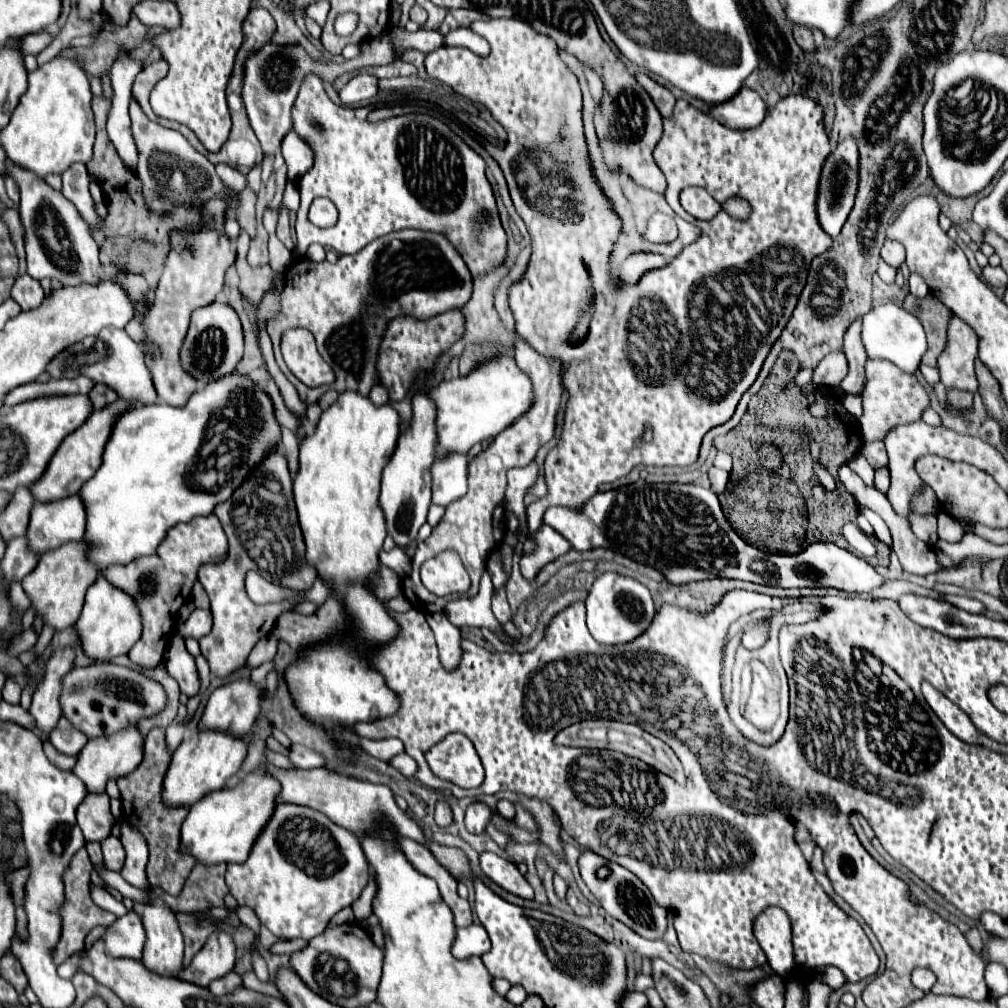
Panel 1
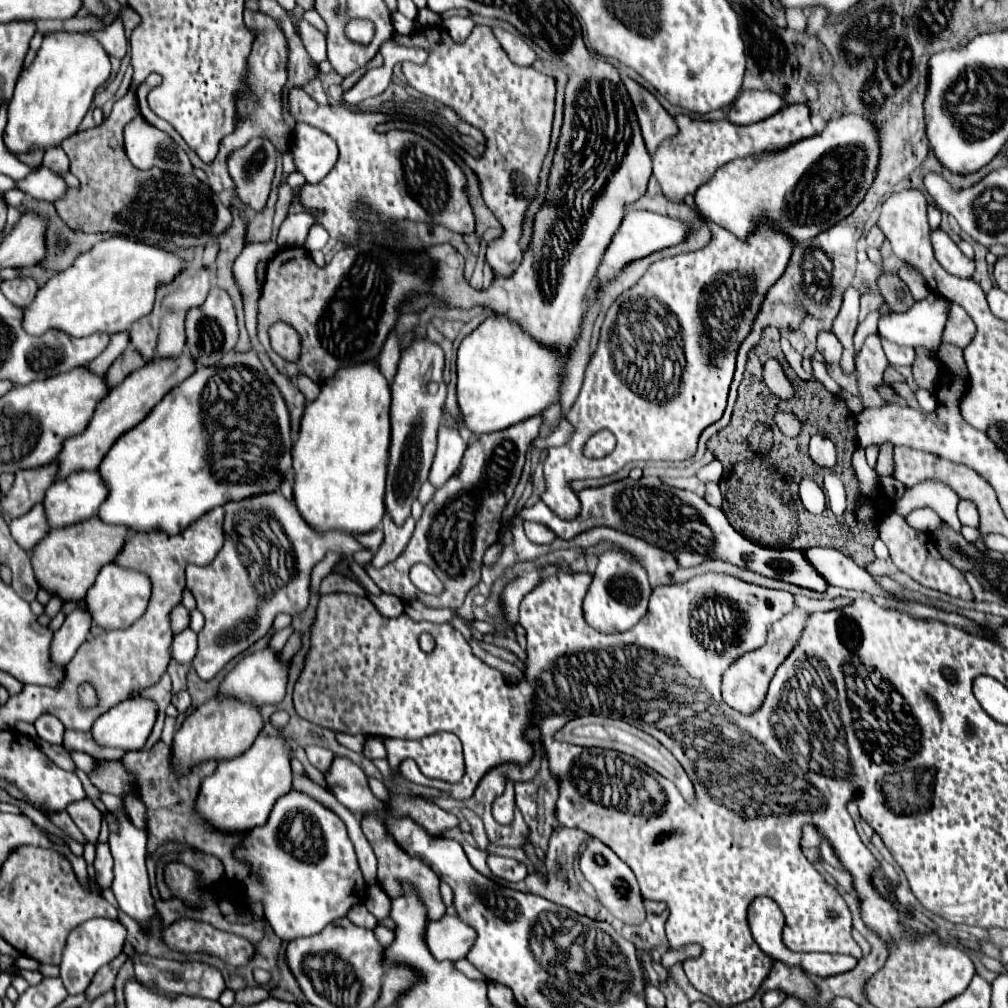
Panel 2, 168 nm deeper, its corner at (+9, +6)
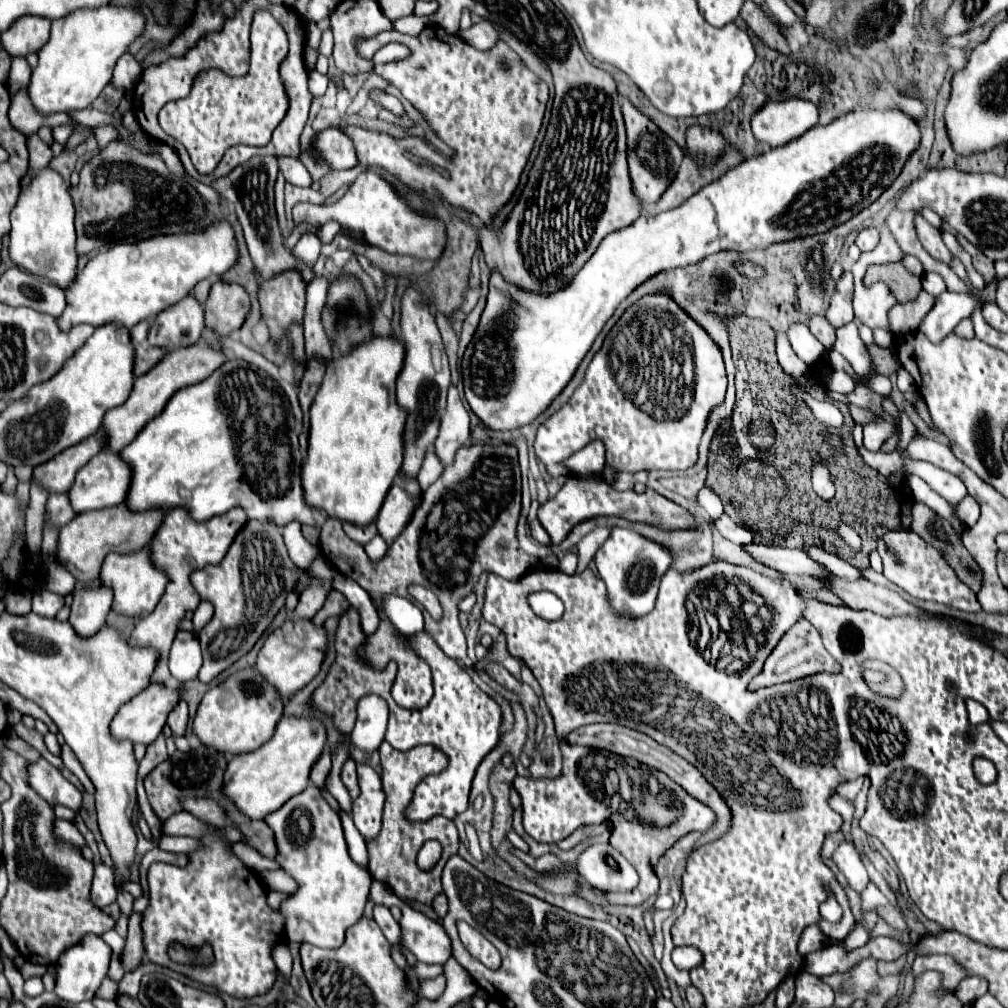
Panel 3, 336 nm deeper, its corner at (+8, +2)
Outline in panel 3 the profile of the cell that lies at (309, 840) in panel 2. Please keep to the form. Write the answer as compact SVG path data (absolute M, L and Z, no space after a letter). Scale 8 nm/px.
M308 786L264 820L276 834L278 864L300 884L298 892L280 906L286 918L288 942L308 942L318 948L342 946L344 932L362 918L372 878L352 862L340 816L328 806L316 786Z

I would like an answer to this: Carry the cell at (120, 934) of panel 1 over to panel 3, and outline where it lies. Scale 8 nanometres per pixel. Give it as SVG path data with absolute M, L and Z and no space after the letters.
M88 934L82 942L74 944L66 952L62 952L62 956L58 958L58 964L56 964L56 986L54 986L56 996L66 1002L92 1000L96 990L100 988L100 982L104 980L104 976L108 972L110 954L112 954L110 946L96 934Z

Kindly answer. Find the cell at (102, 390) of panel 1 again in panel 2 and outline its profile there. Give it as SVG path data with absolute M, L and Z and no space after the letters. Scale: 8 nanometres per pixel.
M127 346L123 350L123 354L111 364L111 368L107 370L105 374L105 382L107 382L107 388L113 388L117 386L119 382L125 380L125 376L129 376L133 370L139 370L143 368L145 362L141 358L141 354L133 348L133 346Z

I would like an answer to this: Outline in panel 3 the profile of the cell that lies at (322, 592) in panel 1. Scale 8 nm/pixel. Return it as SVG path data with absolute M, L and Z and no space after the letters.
M376 534L376 536L366 544L366 552L368 552L368 556L370 556L372 560L380 560L380 558L384 556L384 552L386 552L386 542L384 542L384 538L382 538L380 534Z

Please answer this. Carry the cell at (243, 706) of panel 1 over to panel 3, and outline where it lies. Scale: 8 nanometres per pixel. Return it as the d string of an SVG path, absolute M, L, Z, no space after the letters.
M284 620L284 624L276 630L272 630L258 652L256 660L256 670L272 684L278 688L282 698L288 698L290 694L302 690L308 682L316 678L320 672L322 660L324 660L324 650L326 650L326 632L320 626L314 626L312 620Z

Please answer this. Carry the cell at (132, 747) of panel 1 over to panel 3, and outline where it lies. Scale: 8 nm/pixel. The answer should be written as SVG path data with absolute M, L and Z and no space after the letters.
M164 682L164 684L150 684L146 690L142 690L138 696L134 696L128 704L124 704L118 714L114 716L110 730L114 738L128 738L134 744L152 744L162 728L166 726L166 718L170 714L170 710L174 710L174 706L180 702L180 684L176 682Z

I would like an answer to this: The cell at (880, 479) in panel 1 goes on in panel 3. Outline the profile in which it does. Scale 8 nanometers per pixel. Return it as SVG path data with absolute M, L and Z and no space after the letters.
M876 416L872 422L864 424L864 446L872 452L878 452L880 446L894 434L894 424Z

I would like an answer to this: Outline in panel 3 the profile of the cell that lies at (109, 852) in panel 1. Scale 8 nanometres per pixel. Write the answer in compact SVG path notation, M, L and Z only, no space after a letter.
M96 864L90 898L94 900L94 906L98 906L100 910L106 908L108 904L112 904L116 900L114 876L112 876L112 870L106 864Z

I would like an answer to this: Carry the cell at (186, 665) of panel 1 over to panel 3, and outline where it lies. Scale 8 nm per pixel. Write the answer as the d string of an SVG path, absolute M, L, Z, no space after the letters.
M178 702L178 706L170 712L168 716L168 726L172 730L174 736L184 736L186 734L186 726L188 726L188 706L186 702Z

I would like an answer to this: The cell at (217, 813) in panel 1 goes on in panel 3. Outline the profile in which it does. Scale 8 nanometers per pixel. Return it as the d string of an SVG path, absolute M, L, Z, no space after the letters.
M284 716L276 726L274 736L266 744L262 744L254 752L238 754L228 762L228 770L224 774L224 794L230 800L234 800L234 804L246 816L250 816L252 820L262 820L266 814L278 810L286 800L300 794L308 786L310 770L320 758L320 754L324 752L324 746L326 746L326 726L322 724L322 720L306 718L306 716Z

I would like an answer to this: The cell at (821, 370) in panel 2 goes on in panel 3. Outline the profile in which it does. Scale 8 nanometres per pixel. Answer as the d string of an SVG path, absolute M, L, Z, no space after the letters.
M794 322L794 326L790 326L790 330L788 330L788 338L796 340L794 352L801 360L806 361L809 366L814 365L826 352L826 348L812 336L812 332L808 330L806 324Z

